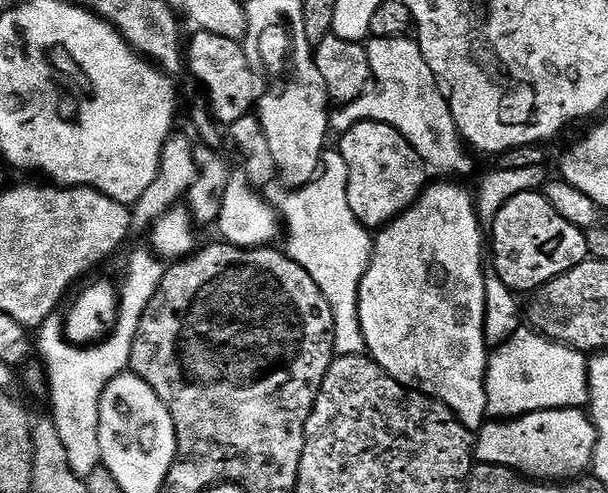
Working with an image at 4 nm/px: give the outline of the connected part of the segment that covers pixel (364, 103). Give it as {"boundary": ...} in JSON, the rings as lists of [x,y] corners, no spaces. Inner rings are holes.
{"boundary":[[[409,35],[377,37],[376,86],[369,87],[352,103],[331,111],[331,133],[341,134],[352,130],[352,126],[362,120],[387,124],[411,144],[431,173],[439,172],[442,178],[462,178],[458,176],[469,170],[471,153],[452,118],[450,103],[442,97],[438,79],[424,58],[421,43],[410,39]]]}

